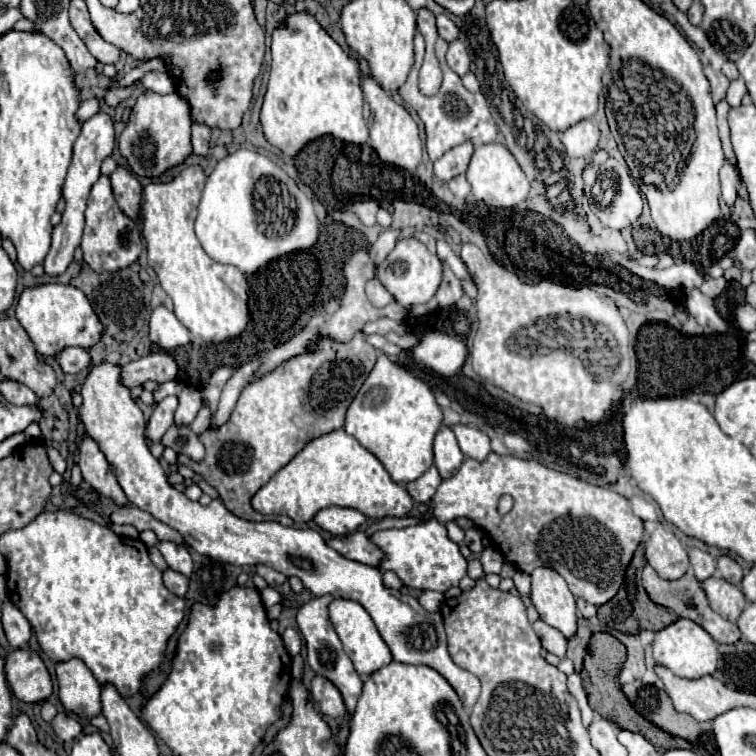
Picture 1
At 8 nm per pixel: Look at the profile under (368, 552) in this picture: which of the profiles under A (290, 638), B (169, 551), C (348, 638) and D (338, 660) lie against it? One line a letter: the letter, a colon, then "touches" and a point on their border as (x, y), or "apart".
A: apart
B: apart
C: apart
D: apart

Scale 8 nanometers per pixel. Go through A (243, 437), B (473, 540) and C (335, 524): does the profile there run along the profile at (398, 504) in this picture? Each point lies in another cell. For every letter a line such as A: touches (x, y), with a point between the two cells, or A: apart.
A: touches (281, 468)
B: apart
C: touches (344, 507)

